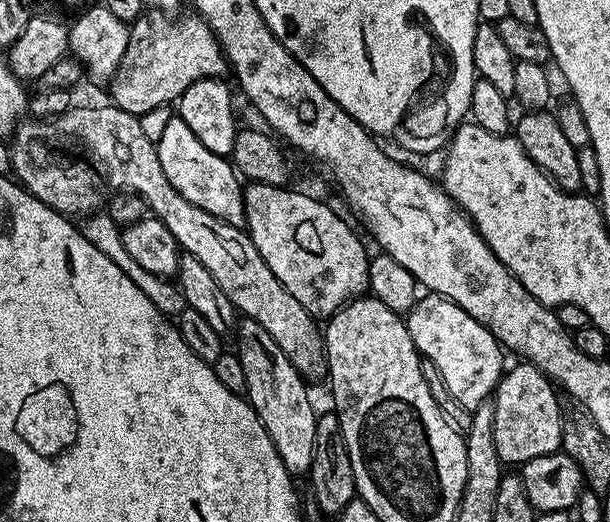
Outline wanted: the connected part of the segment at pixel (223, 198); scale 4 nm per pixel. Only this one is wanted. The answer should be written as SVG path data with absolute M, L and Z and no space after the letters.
M176 114L171 115L168 127L156 142L160 166L164 166L164 174L174 189L192 206L200 206L208 214L228 222L232 226L242 228L246 223L244 210L243 181L240 179L233 163L227 157L212 154L192 130L188 130L188 122L181 120Z

